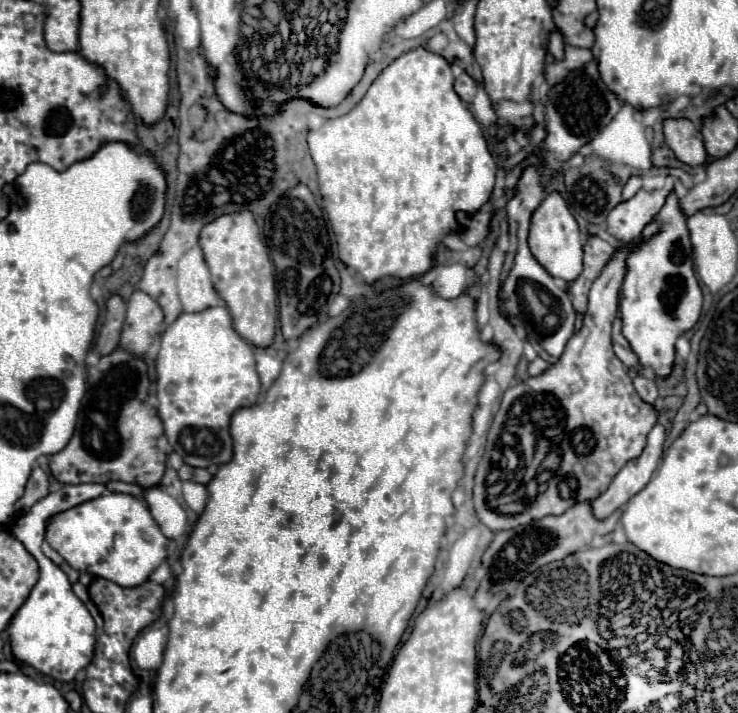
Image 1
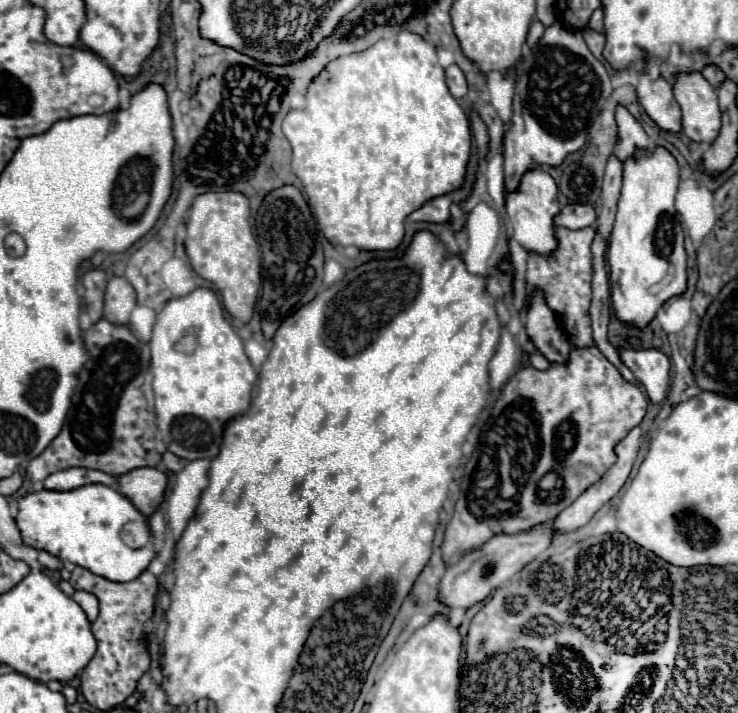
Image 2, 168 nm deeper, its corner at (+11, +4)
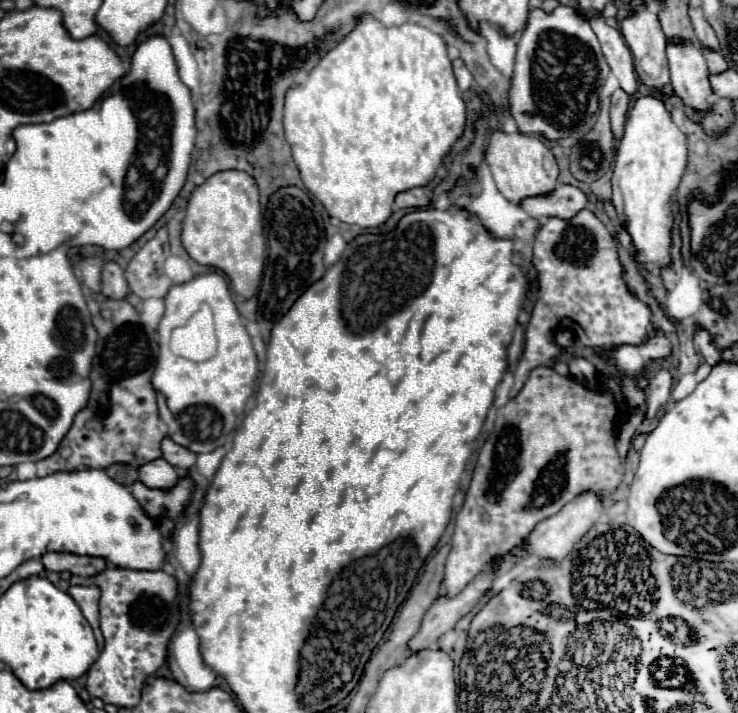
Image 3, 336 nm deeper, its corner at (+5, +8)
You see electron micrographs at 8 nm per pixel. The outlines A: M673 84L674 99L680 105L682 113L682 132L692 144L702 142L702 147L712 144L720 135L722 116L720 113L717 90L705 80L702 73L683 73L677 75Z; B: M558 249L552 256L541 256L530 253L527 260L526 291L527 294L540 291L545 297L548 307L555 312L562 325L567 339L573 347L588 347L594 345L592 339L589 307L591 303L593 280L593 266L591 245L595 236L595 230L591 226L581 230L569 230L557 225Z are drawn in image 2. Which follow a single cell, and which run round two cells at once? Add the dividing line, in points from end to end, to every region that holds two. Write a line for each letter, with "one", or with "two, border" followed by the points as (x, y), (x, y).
A: one
B: one

